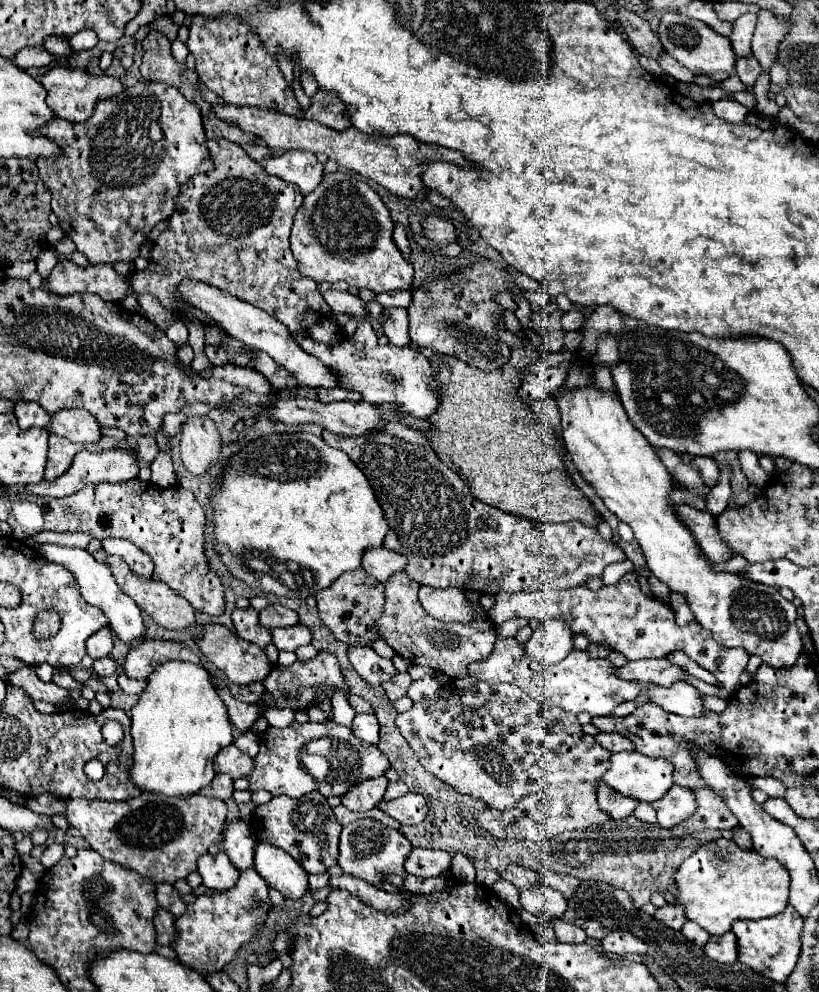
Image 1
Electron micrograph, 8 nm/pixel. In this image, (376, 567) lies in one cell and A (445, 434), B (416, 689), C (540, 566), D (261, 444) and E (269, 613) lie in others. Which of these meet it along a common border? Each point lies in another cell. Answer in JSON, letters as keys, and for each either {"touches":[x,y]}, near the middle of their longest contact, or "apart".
{"A":"apart","B":"apart","C":{"touches":[399,553]},"D":{"touches":[366,550]},"E":"apart"}

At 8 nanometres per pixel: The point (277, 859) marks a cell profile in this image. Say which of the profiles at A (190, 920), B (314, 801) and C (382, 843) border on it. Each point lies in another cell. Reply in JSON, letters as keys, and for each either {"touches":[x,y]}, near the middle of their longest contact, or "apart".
{"A":{"touches":[261,877]},"B":{"touches":[285,851]},"C":"apart"}

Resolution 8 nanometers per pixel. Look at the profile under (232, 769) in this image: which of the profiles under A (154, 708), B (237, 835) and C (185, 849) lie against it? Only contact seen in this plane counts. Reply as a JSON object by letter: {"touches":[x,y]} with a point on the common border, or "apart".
{"A":{"touches":[215,756]},"B":"apart","C":"apart"}

